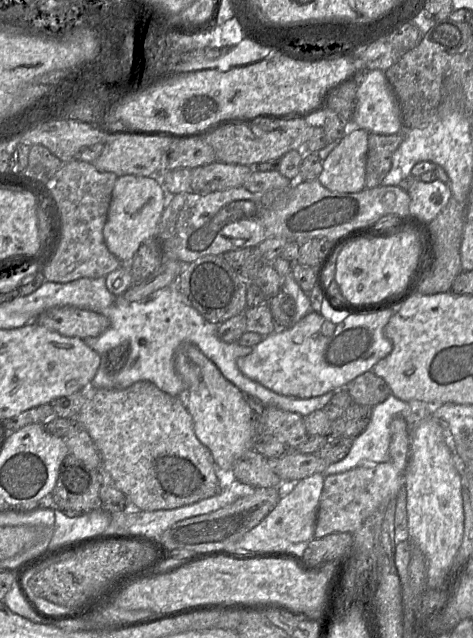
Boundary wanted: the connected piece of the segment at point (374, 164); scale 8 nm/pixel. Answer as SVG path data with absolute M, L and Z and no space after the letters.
M405 130L392 134L369 134L366 163L366 188L382 185L391 169L392 156L405 139Z

